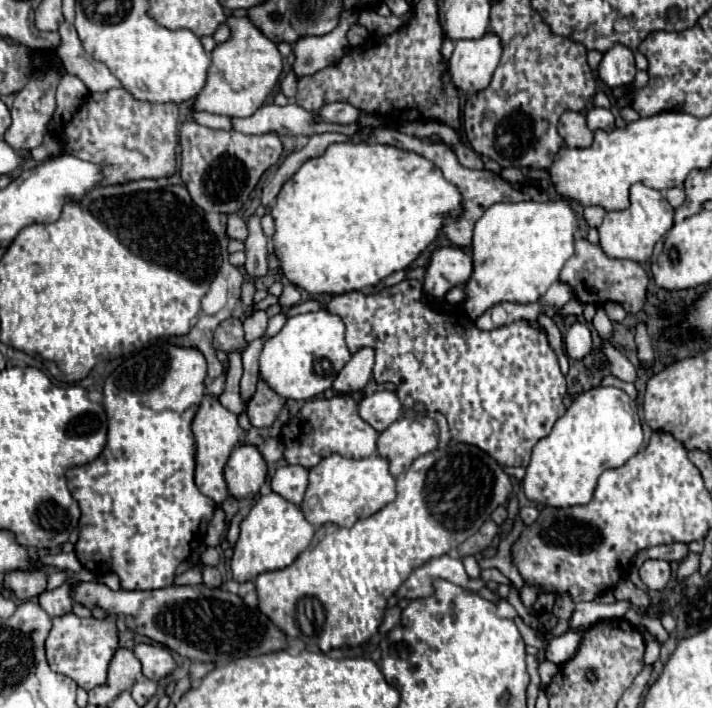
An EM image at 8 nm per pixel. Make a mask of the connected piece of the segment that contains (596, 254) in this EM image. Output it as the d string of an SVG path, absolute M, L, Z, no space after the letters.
M577 239L575 255L561 269L561 281L569 283L577 299L583 303L597 305L597 303L617 301L625 307L627 313L637 313L645 303L645 291L647 291L649 277L639 263L625 261L625 259L611 259L603 253L599 245L591 245L587 239Z

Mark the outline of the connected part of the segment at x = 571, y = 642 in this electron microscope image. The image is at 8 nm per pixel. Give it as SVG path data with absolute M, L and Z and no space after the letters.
M567 631L565 635L553 639L545 651L547 661L551 661L555 665L569 661L569 657L573 657L573 653L577 651L579 641L581 641L581 633L575 633L575 631Z

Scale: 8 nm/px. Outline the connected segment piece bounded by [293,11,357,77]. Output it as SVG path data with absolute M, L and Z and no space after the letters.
M343 11L339 25L321 37L303 37L293 45L295 53L295 63L293 71L297 77L313 75L329 65L335 65L349 49L347 41L347 31L351 25L357 23L357 13L353 11Z

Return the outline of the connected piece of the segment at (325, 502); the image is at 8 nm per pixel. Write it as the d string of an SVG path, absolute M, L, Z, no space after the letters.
M329 455L309 469L309 487L305 491L301 511L313 527L321 527L325 523L351 527L355 521L371 517L393 499L395 479L383 457L371 455L365 459L345 459L341 455Z

